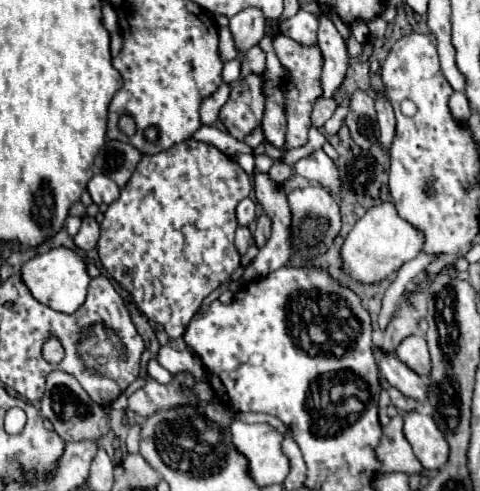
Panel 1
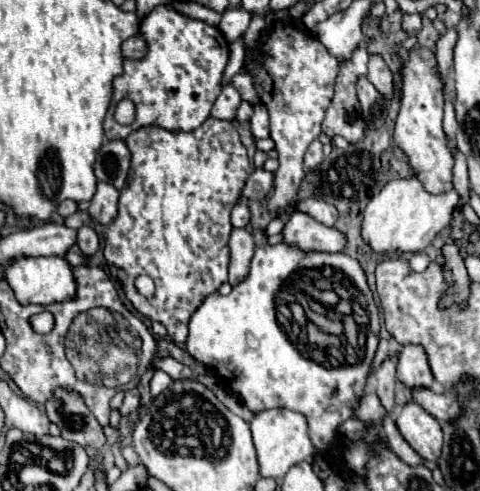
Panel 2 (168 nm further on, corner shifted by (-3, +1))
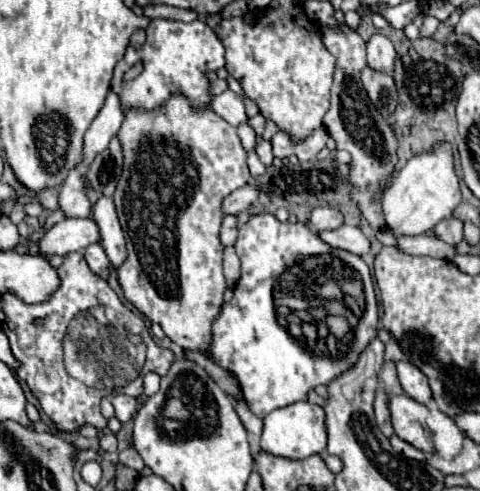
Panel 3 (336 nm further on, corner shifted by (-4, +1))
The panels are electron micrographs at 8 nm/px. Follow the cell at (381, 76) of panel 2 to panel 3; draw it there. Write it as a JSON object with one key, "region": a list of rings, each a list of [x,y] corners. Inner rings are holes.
{"region":[[[377,33],[367,41],[367,61],[369,67],[375,71],[385,71],[385,73],[393,73],[393,63],[395,63],[395,47],[393,43]]]}

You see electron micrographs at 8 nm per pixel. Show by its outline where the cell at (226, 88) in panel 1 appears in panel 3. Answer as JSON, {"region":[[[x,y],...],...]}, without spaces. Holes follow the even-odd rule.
{"region":[[[231,89],[223,91],[221,95],[217,95],[211,103],[213,111],[223,117],[225,121],[229,121],[231,125],[239,125],[243,121],[247,121],[247,115],[245,115],[245,107],[243,107],[243,97],[233,93]]]}

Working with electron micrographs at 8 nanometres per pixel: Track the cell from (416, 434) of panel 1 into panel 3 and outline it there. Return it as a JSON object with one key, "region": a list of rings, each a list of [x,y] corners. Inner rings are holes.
{"region":[[[395,395],[389,397],[387,401],[389,413],[391,413],[391,423],[395,429],[395,435],[409,445],[421,449],[421,451],[431,451],[433,449],[433,433],[427,427],[427,417],[429,409],[409,395]]]}

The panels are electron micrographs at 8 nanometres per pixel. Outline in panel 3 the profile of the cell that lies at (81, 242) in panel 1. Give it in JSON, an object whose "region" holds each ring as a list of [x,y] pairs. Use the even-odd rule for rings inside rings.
{"region":[[[99,243],[89,245],[89,247],[83,251],[83,255],[85,255],[85,261],[87,261],[89,269],[91,269],[95,275],[99,275],[101,279],[105,279],[105,281],[107,281],[111,263],[109,263],[109,259],[107,259],[107,255],[105,255],[103,247],[101,247]]]}

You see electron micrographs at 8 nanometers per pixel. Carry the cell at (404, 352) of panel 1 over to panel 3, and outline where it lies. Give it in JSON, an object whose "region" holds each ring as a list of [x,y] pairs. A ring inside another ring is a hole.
{"region":[[[399,361],[397,363],[397,377],[403,387],[403,391],[413,397],[415,401],[427,405],[431,401],[431,389],[427,377],[409,361]]]}

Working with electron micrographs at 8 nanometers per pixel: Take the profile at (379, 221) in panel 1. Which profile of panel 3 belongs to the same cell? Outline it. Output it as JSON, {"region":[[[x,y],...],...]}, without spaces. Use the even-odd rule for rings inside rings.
{"region":[[[439,141],[429,151],[413,155],[397,171],[389,189],[383,193],[383,215],[385,215],[389,231],[395,237],[399,237],[399,235],[423,235],[429,229],[433,229],[439,221],[451,217],[453,209],[459,203],[461,203],[461,191],[459,191],[459,179],[457,179],[457,173],[455,173],[455,165],[453,165],[453,147],[451,147],[449,141]]]}

